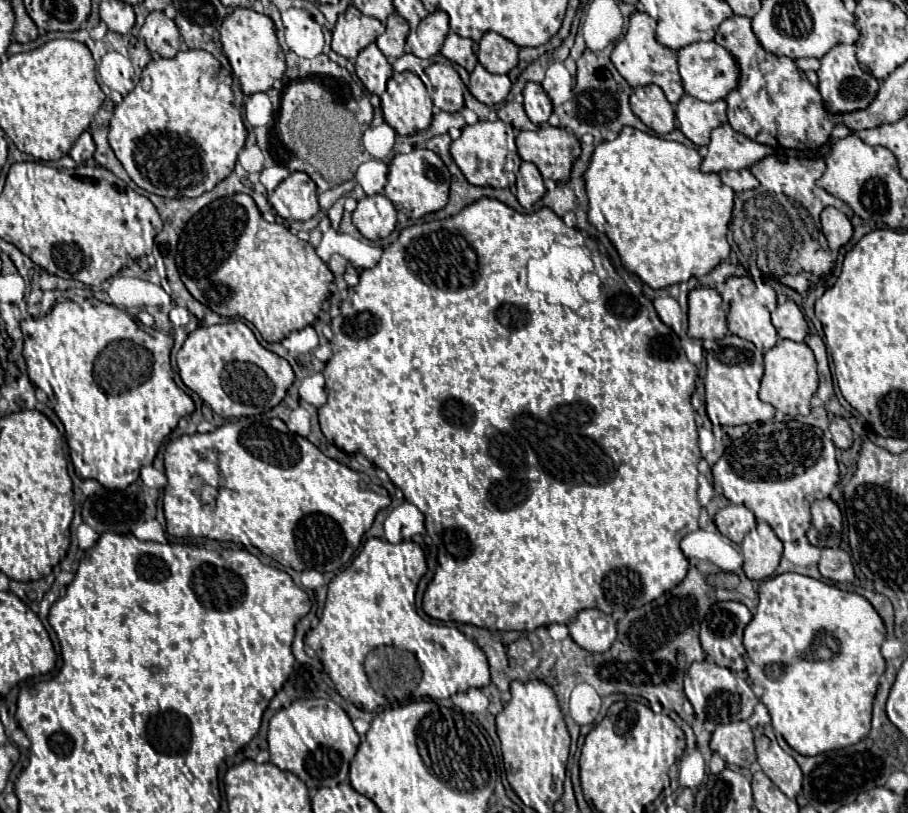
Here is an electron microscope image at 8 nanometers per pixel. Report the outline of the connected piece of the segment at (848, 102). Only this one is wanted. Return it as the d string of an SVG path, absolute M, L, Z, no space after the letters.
M835 45L821 59L821 67L819 67L817 75L819 75L819 93L823 99L823 105L831 115L861 111L875 99L875 95L879 91L879 81L871 73L867 73L859 67L859 63L855 59L855 45Z

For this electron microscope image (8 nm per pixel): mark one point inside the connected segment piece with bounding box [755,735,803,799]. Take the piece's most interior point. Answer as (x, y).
(780, 767)

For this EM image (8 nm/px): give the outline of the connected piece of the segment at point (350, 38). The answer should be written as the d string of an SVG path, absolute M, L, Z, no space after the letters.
M351 5L337 19L331 49L347 59L355 59L359 51L365 49L369 43L373 43L383 31L385 25L381 21L363 15L357 7Z

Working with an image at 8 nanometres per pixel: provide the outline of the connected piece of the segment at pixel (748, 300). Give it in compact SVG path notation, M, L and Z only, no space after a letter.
M731 277L725 283L721 295L729 299L729 333L751 341L759 349L771 349L777 343L777 331L771 323L769 309L753 295L741 293L741 289L751 283L751 277Z

